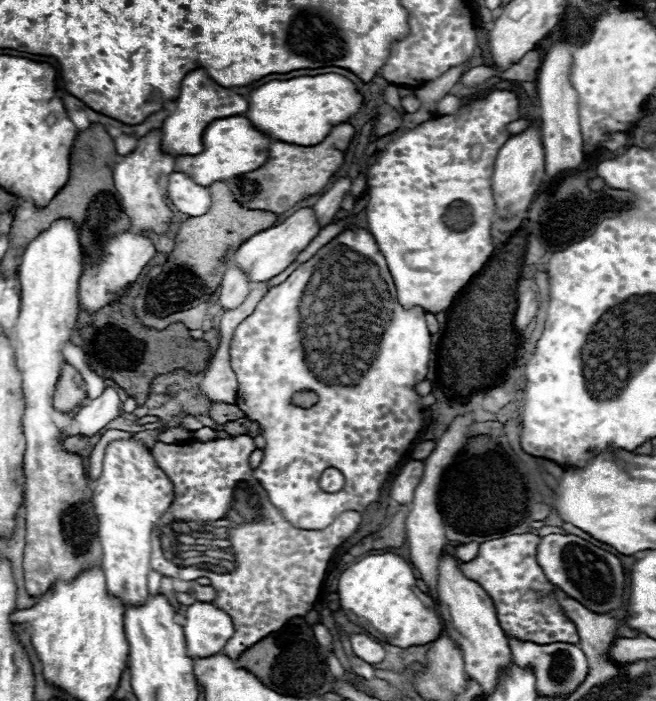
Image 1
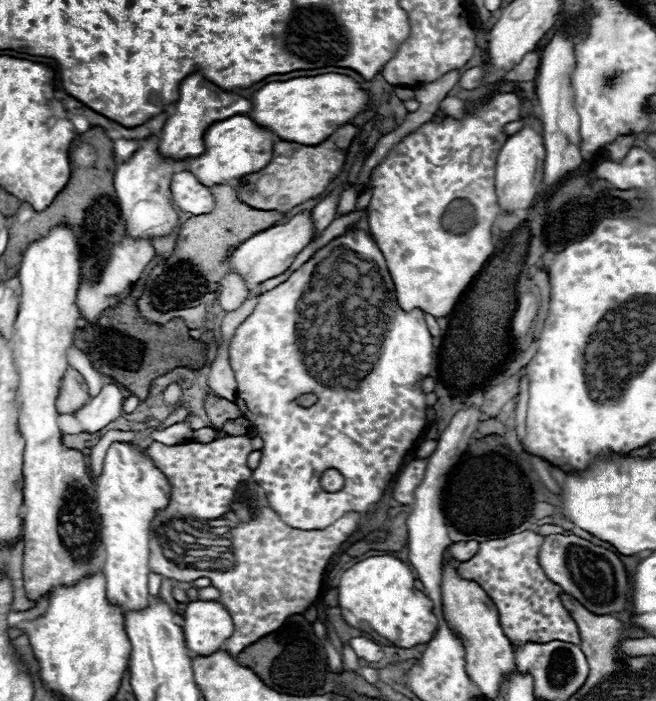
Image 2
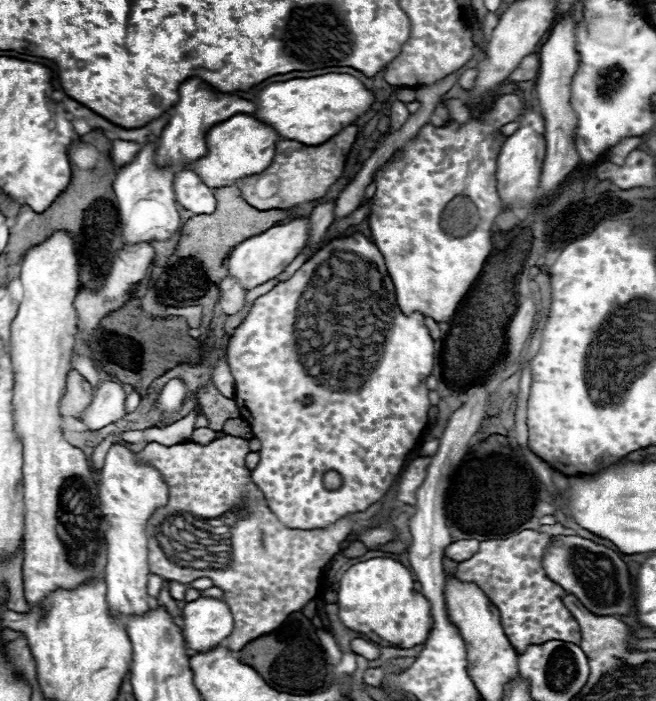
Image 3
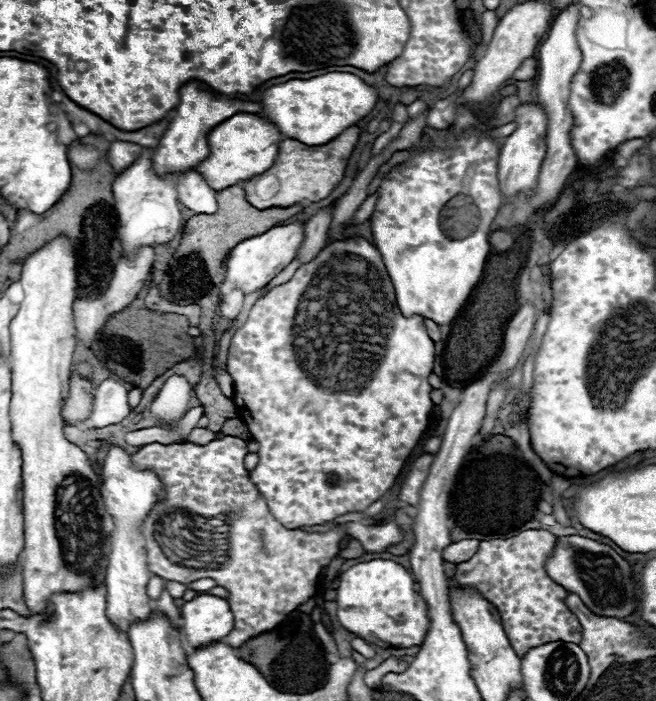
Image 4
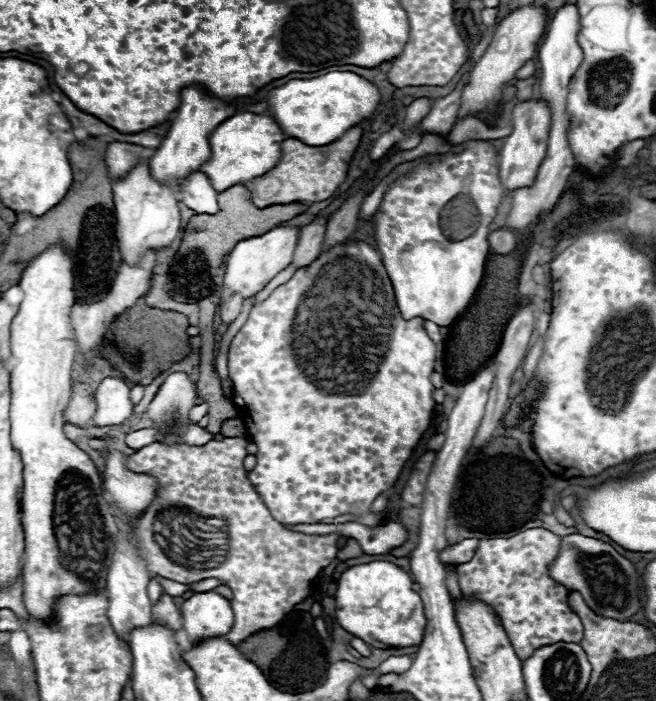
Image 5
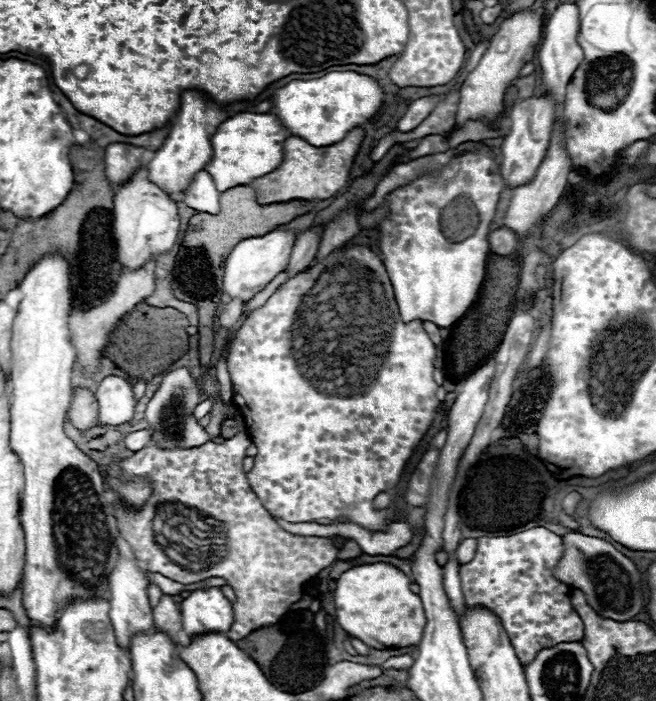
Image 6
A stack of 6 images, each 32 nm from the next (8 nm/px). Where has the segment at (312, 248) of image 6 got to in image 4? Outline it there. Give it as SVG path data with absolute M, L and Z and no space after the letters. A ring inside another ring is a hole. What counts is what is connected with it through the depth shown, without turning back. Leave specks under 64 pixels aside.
M332 206L318 208L318 212L308 220L306 232L304 232L304 242L296 254L296 258L304 264L310 262L324 246L326 246L326 234L332 222Z

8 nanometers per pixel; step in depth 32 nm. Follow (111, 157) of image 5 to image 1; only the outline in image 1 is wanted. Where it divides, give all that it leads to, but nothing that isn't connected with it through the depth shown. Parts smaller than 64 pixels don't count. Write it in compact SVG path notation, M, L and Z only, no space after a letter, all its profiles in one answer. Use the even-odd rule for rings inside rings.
M120 134L114 144L116 144L116 152L118 154L128 154L128 150L132 150L132 146L136 146L138 138L136 136L126 136L126 134Z

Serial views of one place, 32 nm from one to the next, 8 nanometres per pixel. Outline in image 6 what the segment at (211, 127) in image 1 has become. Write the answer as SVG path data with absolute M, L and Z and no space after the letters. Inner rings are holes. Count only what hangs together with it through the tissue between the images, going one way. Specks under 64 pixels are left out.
M240 112L228 120L224 120L210 138L212 144L212 158L204 166L204 170L212 176L216 190L224 192L240 184L252 182L252 178L260 178L260 174L268 174L280 166L284 138L290 134L284 130L280 120L274 114L252 114Z

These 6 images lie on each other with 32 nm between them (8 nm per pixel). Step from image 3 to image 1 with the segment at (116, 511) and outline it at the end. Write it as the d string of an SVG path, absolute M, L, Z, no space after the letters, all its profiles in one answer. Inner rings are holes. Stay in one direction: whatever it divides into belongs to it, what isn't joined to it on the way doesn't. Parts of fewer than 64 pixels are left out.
M112 440L104 450L102 474L92 484L92 506L98 520L98 538L102 544L102 570L106 586L124 606L148 598L146 574L150 570L152 528L174 500L174 484L158 468L144 440Z

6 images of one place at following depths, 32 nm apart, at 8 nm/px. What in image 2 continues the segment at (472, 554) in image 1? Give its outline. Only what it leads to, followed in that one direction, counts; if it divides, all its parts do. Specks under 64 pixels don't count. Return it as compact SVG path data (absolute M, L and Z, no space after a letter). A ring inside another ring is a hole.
M476 540L456 542L456 544L452 544L452 546L448 548L448 552L450 552L450 556L452 556L454 560L466 562L466 560L470 560L470 558L478 552L478 542L476 542Z

